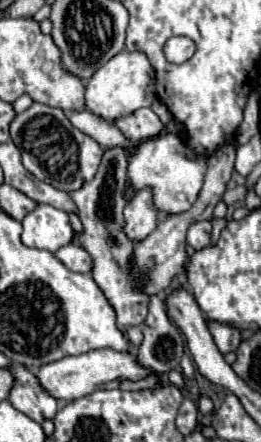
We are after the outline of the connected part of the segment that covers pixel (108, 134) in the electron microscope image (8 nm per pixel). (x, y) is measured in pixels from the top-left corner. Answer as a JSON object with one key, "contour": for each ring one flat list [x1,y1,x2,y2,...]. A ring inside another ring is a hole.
{"contour":[[66,111,68,119,76,129,80,129,84,135,90,135,94,141,98,141,102,147,122,147,122,149,134,149,138,143,128,139,112,121,106,121,90,111]]}

